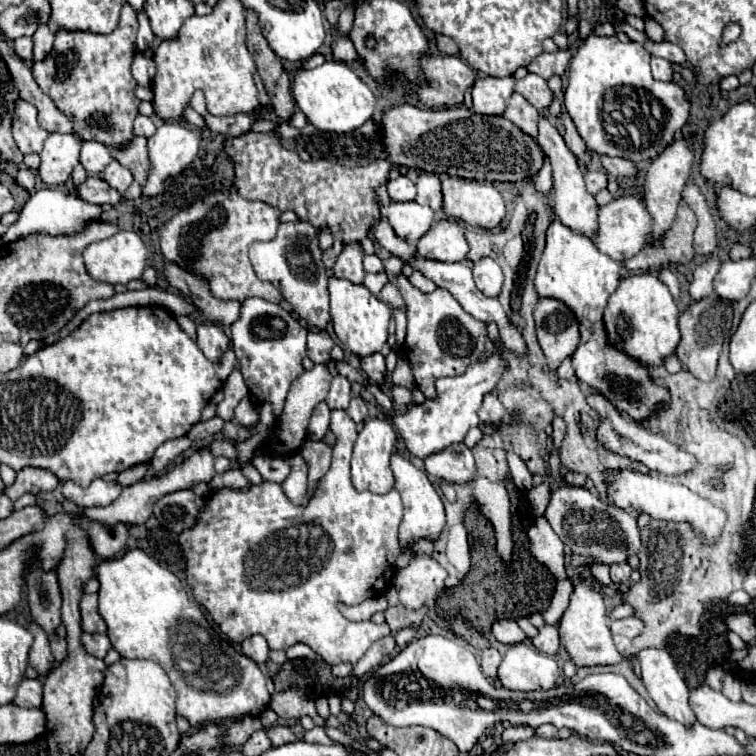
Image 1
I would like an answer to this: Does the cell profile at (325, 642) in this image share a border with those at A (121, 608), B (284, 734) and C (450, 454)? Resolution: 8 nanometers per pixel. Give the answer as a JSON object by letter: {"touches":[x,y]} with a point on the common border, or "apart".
{"A":{"touches":[192,597]},"B":"apart","C":"apart"}

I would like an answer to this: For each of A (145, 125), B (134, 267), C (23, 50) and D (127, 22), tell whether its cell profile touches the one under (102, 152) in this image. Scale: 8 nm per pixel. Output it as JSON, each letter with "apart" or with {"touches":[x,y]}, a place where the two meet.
{"A":"apart","B":"apart","C":"apart","D":{"touches":[97,141]}}

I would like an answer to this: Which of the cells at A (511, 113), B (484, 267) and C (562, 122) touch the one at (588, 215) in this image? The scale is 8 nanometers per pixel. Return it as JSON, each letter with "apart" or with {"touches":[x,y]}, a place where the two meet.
{"A":{"touches":[538,128]},"B":"apart","C":{"touches":[565,143]}}

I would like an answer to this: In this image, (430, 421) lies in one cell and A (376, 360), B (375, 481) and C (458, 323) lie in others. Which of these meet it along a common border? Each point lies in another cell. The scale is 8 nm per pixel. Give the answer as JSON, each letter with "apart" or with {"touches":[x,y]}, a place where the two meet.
{"A":"apart","B":{"touches":[397,432]},"C":{"touches":[467,366]}}

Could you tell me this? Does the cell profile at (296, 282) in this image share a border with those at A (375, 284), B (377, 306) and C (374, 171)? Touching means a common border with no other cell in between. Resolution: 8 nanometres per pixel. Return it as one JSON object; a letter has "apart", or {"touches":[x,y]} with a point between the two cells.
{"A":"apart","B":{"touches":[328,298]},"C":{"touches":[310,225]}}

